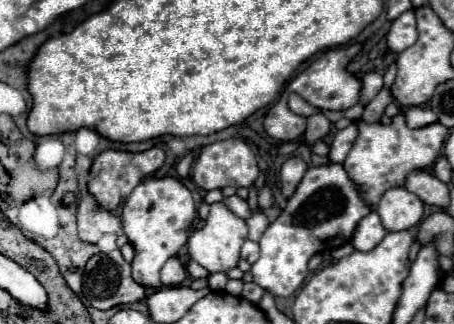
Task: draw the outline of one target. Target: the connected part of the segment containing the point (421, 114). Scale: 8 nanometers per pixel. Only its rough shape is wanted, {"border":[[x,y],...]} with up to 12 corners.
{"border":[[427,106],[407,108],[407,126],[423,128],[437,122]]}

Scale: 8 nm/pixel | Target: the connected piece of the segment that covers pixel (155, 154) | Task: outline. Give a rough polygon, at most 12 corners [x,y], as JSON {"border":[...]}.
{"border":[[103,150],[89,192],[115,210],[163,164],[165,152]]}

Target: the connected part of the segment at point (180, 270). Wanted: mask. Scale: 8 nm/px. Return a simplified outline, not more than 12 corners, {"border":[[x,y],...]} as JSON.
{"border":[[177,256],[161,270],[163,286],[183,284],[187,270]]}

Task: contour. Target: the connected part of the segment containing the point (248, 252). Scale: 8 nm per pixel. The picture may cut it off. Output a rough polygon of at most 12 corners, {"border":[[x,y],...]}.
{"border":[[247,240],[241,248],[241,258],[253,264],[259,258],[259,244]]}

